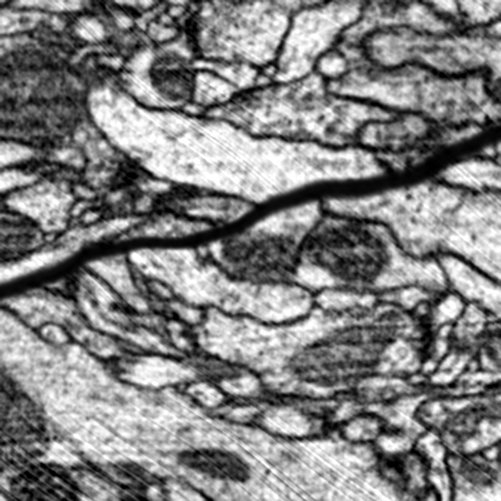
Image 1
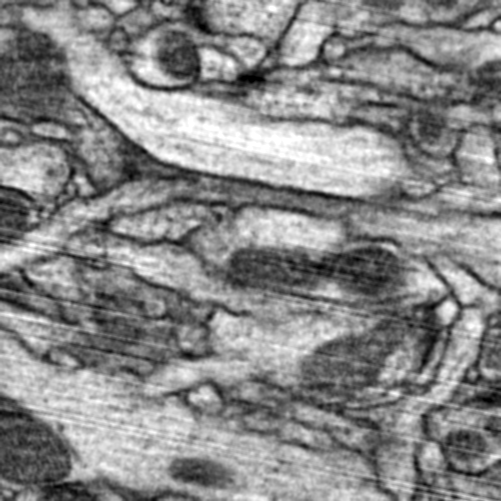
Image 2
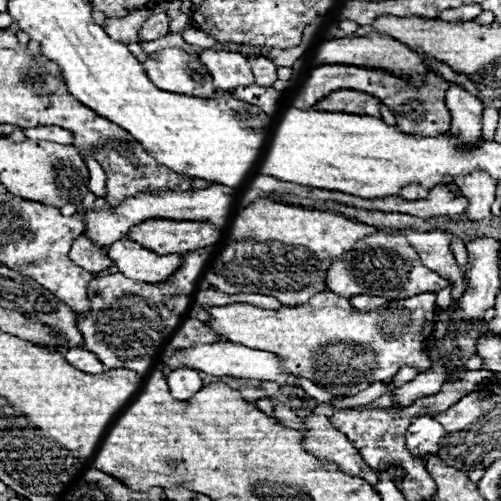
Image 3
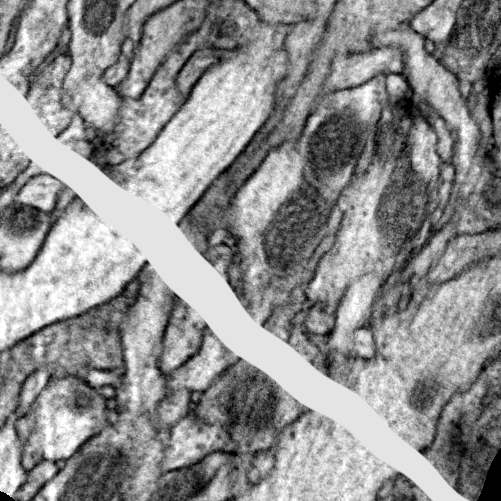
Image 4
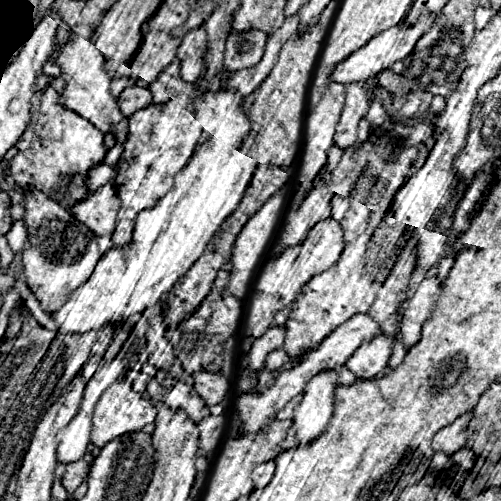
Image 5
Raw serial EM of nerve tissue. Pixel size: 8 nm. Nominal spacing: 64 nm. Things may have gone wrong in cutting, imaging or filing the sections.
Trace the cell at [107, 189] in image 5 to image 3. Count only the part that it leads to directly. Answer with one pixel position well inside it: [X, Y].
[229, 69]

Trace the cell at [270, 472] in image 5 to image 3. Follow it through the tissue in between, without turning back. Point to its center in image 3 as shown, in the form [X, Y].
[87, 362]

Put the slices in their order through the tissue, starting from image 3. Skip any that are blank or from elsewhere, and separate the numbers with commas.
3, 4, 2, 1, 5

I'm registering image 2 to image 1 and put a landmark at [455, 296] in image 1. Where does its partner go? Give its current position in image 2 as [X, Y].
[452, 303]

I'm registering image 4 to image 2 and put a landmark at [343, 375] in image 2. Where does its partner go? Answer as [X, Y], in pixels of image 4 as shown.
[407, 214]

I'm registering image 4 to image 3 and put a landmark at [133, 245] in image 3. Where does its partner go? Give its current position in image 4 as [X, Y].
[177, 370]

